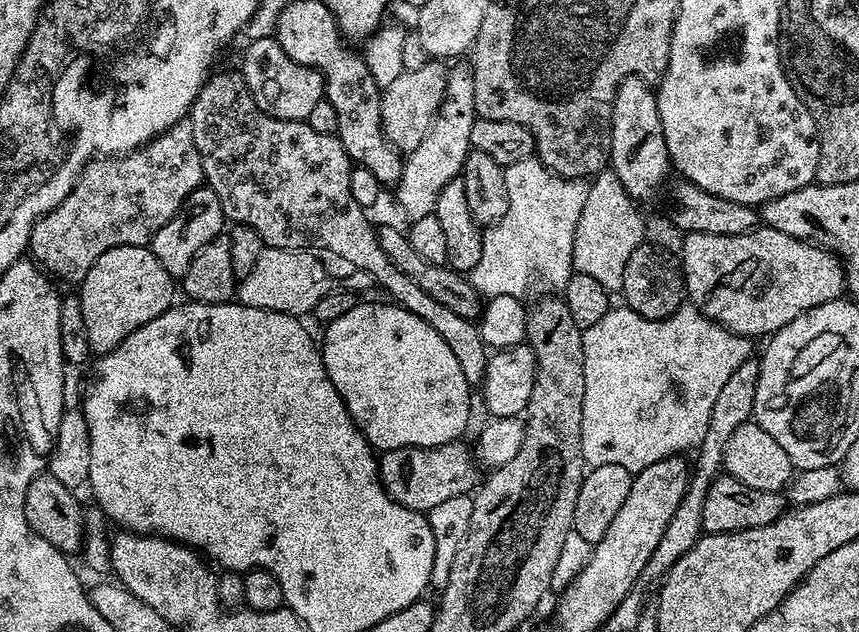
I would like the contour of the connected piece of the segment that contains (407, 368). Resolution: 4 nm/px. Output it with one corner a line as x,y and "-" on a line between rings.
356,302
353,303
350,310
346,310
346,314
327,321
325,328
328,329
324,332
324,344
322,340
322,355
326,374
330,378
330,382
334,382
337,396
342,398
346,410
352,415
352,421
360,427
360,432
368,439
369,445
381,453
399,448
437,448
443,444
459,441
463,437
460,435
468,428
468,419
472,416
473,389
466,382
466,374
462,374
462,366
458,366
458,358
454,358
454,350
450,350
450,346
446,346
442,334
438,334
438,330
434,330
434,326
430,326
430,322
426,322
421,316
406,310
398,303
387,303
360,304
360,302

